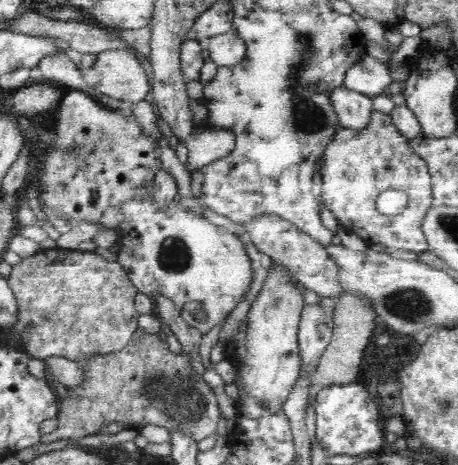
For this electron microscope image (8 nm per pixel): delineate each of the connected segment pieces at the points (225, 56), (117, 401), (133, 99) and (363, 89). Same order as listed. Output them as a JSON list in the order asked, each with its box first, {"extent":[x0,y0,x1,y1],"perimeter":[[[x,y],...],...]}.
[{"extent":[209,28,247,68],"perimeter":[[[232,28],[209,39],[209,52],[209,58],[218,67],[229,68],[244,60],[247,43]]]},{"extent":[41,329,222,444],"perimeter":[[[137,329],[130,343],[116,352],[106,354],[94,353],[89,358],[78,362],[82,371],[82,382],[68,387],[68,398],[58,398],[57,427],[50,434],[43,434],[41,444],[50,444],[62,439],[80,439],[85,436],[98,435],[100,428],[118,422],[124,429],[140,429],[153,424],[168,428],[171,433],[183,434],[196,443],[209,436],[216,435],[222,411],[212,388],[196,376],[191,360],[182,352],[175,354],[168,342],[160,340],[158,334],[149,334]]]},{"extent":[93,49,153,104],"perimeter":[[[118,49],[98,53],[93,67],[102,73],[102,80],[96,87],[103,95],[109,96],[112,99],[136,104],[145,100],[146,94],[153,89],[150,88],[148,66],[137,55],[134,55],[132,51]]]},{"extent":[344,54,392,97],"perimeter":[[[363,54],[360,60],[348,69],[344,86],[360,94],[375,97],[392,84],[390,66],[373,56]]]}]

